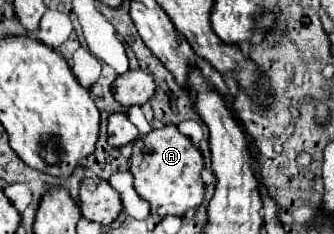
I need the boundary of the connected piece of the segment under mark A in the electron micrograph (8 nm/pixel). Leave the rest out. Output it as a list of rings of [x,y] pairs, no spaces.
[[[164,125],[160,129],[150,131],[144,137],[138,137],[132,143],[132,159],[130,159],[130,173],[134,175],[134,189],[142,199],[146,199],[156,215],[178,215],[182,217],[188,209],[194,209],[204,199],[204,181],[200,179],[200,171],[204,167],[200,151],[192,145],[192,141],[178,131],[176,125]]]

